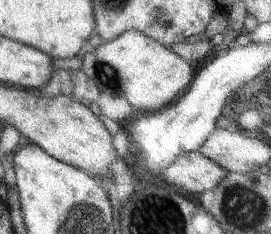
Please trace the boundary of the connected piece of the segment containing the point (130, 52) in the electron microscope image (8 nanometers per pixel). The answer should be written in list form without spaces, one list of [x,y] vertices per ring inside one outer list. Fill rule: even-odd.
[[[128,30],[116,40],[104,42],[96,46],[94,50],[86,52],[82,56],[82,68],[80,68],[100,90],[104,96],[120,96],[128,100],[138,114],[148,110],[162,110],[170,106],[170,102],[182,94],[186,86],[190,86],[192,68],[186,60],[178,58],[168,46],[162,46],[154,38]]]

